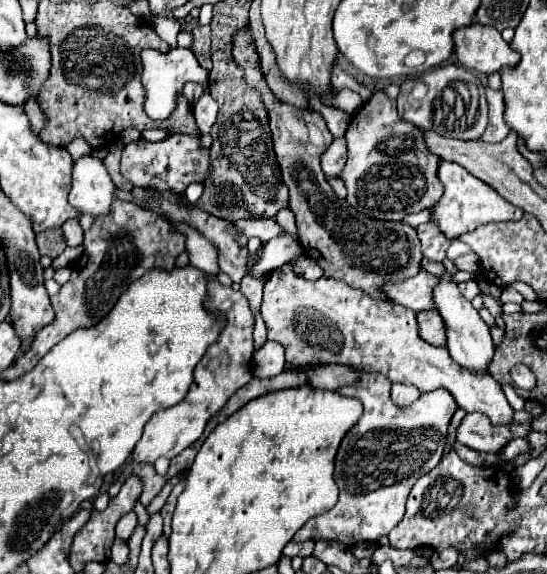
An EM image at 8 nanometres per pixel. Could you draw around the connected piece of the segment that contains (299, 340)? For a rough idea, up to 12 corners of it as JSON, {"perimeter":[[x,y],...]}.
{"perimeter":[[270,272],[260,306],[288,366],[344,364],[512,424],[488,372],[416,314],[332,278]]}

